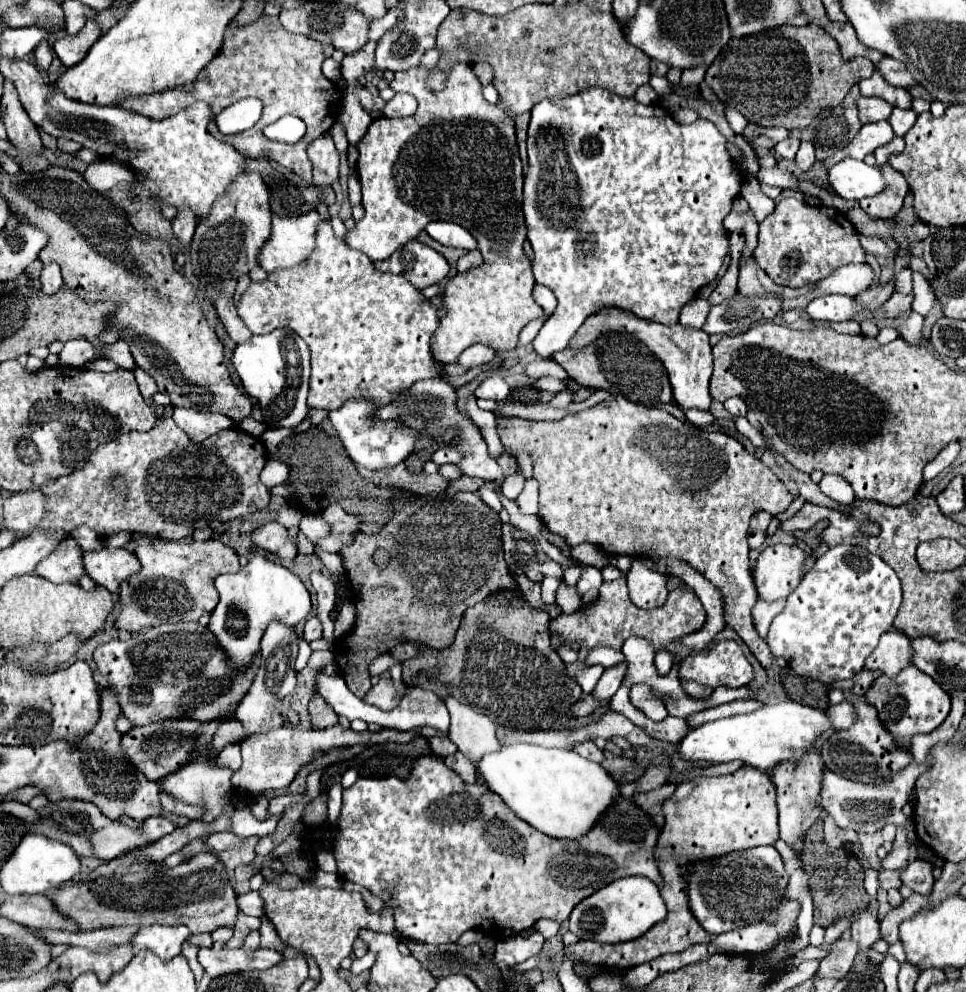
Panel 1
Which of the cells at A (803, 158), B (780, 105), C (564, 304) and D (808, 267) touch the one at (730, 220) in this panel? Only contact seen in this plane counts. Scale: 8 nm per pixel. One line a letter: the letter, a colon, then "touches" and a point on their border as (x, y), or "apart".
A: apart
B: apart
C: touches (722, 221)
D: touches (757, 238)

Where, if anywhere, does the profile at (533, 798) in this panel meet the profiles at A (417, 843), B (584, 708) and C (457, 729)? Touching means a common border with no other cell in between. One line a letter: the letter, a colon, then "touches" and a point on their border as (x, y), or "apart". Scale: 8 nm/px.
A: touches (535, 827)
B: apart
C: touches (488, 753)

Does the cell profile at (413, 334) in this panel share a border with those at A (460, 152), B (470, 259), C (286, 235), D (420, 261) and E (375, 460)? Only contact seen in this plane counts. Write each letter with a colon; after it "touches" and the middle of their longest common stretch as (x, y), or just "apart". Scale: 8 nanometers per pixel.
A: touches (429, 343)
B: apart
C: touches (306, 258)
D: touches (397, 274)
E: touches (359, 398)

